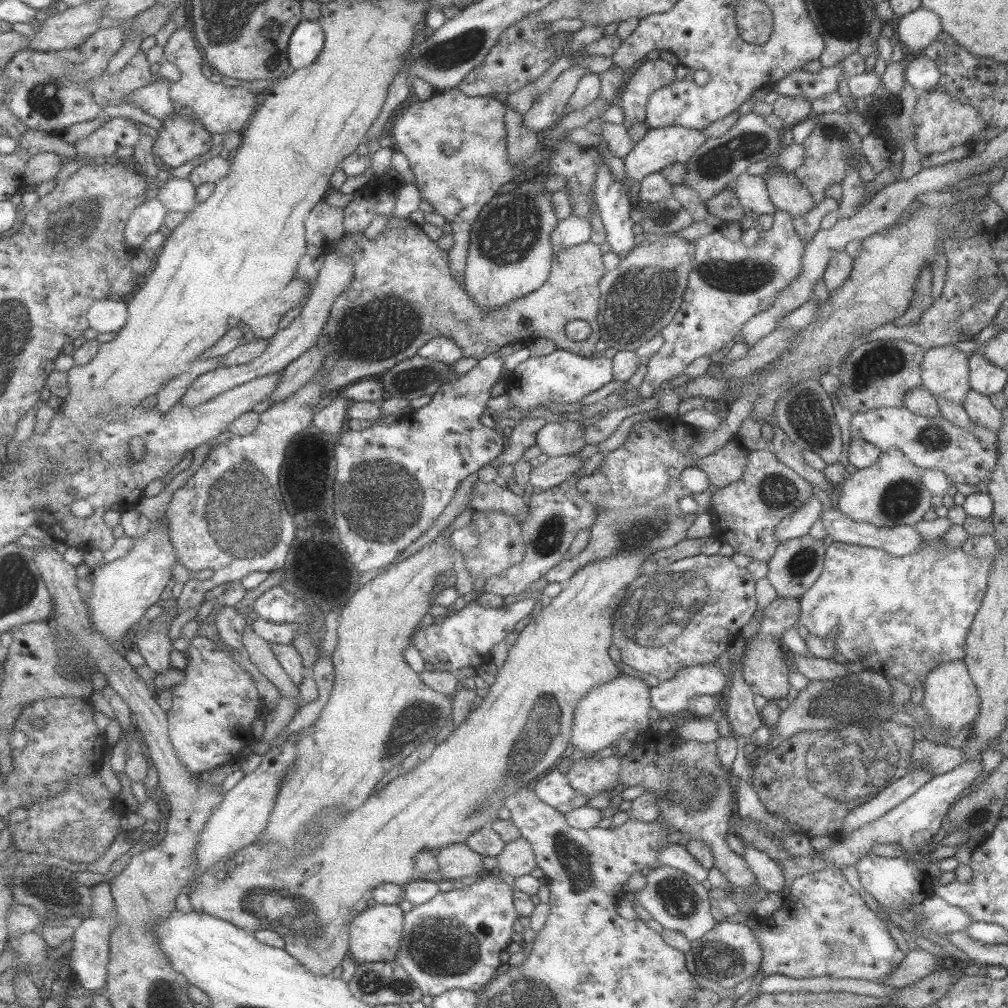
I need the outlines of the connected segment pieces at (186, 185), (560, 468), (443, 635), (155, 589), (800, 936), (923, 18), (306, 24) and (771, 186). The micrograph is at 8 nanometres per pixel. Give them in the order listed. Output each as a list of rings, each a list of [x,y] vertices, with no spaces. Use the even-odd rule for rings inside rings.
[[[189,178],[171,179],[164,182],[157,197],[169,211],[189,214],[199,205],[197,190]]]
[[[577,455],[549,457],[544,463],[539,463],[536,468],[530,470],[528,489],[535,485],[542,490],[557,486],[575,474],[581,466],[583,461],[579,460]]]
[[[523,598],[513,604],[497,606],[497,608],[483,608],[475,601],[470,601],[457,613],[445,618],[440,624],[421,624],[412,634],[412,646],[419,652],[420,659],[431,663],[435,670],[456,673],[464,667],[487,665],[489,663],[489,649],[502,642],[503,638],[513,631],[513,626],[529,615],[537,600]],[[445,654],[447,662],[439,660],[439,655]]]
[[[167,516],[167,521],[161,525],[150,526],[148,532],[143,532],[139,537],[135,538],[135,547],[131,549],[129,555],[125,558],[115,560],[115,563],[101,564],[99,568],[95,568],[89,579],[92,582],[92,588],[85,597],[87,606],[90,607],[90,615],[94,622],[94,627],[108,638],[108,641],[122,650],[128,646],[129,631],[133,630],[139,622],[142,622],[143,616],[151,606],[160,604],[159,598],[166,590],[167,586],[174,580],[173,569],[175,564],[179,564],[179,557],[175,555],[175,547],[171,541],[171,521]]]
[[[835,867],[793,878],[781,907],[769,917],[755,916],[755,920],[757,926],[752,928],[752,933],[761,951],[758,969],[766,975],[864,978],[882,982],[904,957],[883,921],[865,905]]]
[[[919,6],[899,18],[890,40],[891,44],[893,41],[899,42],[899,45],[906,50],[908,58],[919,55],[925,47],[937,39],[941,31],[937,14]]]
[[[303,19],[290,42],[292,71],[312,66],[324,52],[326,34],[320,22]]]
[[[789,172],[773,173],[764,185],[776,210],[787,212],[792,218],[807,214],[815,205],[809,190]]]

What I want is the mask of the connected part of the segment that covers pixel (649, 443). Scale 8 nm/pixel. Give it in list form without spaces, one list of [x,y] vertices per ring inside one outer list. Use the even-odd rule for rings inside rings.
[[[663,414],[658,419],[638,421],[630,427],[623,445],[607,452],[600,466],[590,475],[580,477],[576,489],[585,500],[598,504],[597,519],[589,528],[590,536],[585,549],[575,558],[555,564],[544,575],[548,585],[564,585],[585,564],[615,556],[623,550],[641,546],[641,552],[651,554],[671,548],[685,539],[686,530],[693,524],[695,516],[681,517],[677,500],[683,496],[691,497],[692,492],[681,484],[678,478],[680,472],[692,465],[703,468],[711,478],[705,490],[696,492],[699,515],[709,511],[708,502],[714,491],[736,481],[744,473],[746,465],[746,449],[735,439],[728,440],[703,458],[689,458],[688,448],[696,441],[697,433],[695,428],[681,422],[677,416]]]

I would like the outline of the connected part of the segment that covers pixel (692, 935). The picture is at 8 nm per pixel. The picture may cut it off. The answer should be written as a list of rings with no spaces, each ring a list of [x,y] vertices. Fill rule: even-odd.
[[[660,865],[651,869],[645,878],[645,885],[633,896],[639,906],[649,912],[651,919],[661,924],[665,930],[681,932],[688,941],[692,941],[701,938],[717,923],[710,913],[708,890],[692,876],[676,868]]]

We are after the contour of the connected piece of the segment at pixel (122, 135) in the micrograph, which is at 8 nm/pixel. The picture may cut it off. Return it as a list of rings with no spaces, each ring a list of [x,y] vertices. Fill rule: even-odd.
[[[127,118],[112,119],[95,129],[87,137],[74,143],[78,156],[76,159],[92,159],[104,156],[113,159],[115,152],[123,146],[135,147],[141,138],[137,124]]]

